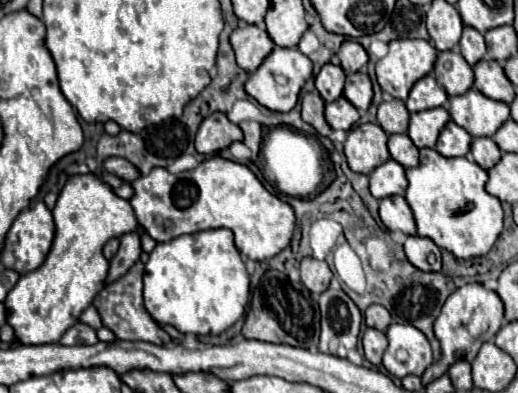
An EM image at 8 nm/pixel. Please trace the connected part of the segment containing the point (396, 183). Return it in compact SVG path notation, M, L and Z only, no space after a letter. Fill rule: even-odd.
M389 159L383 165L379 165L371 175L369 175L369 185L371 185L371 195L375 199L385 199L393 195L403 195L407 189L407 179L405 179L405 167L399 165L397 161Z

